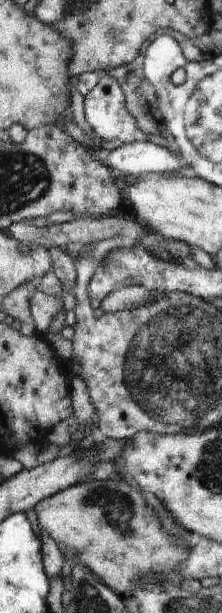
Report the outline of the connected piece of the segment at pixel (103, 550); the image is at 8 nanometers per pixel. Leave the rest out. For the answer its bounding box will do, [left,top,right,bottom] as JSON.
[36,479,190,597]

